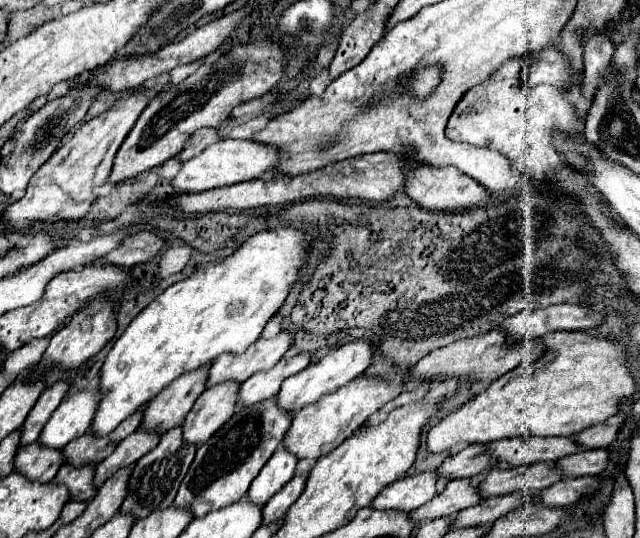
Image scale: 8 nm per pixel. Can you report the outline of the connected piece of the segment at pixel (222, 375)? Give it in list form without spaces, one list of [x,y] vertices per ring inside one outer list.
[[[279,332],[273,338],[259,338],[241,356],[221,354],[211,364],[207,388],[225,380],[245,382],[255,372],[275,366],[283,358],[283,354],[289,350],[291,342],[293,342],[293,334]]]

